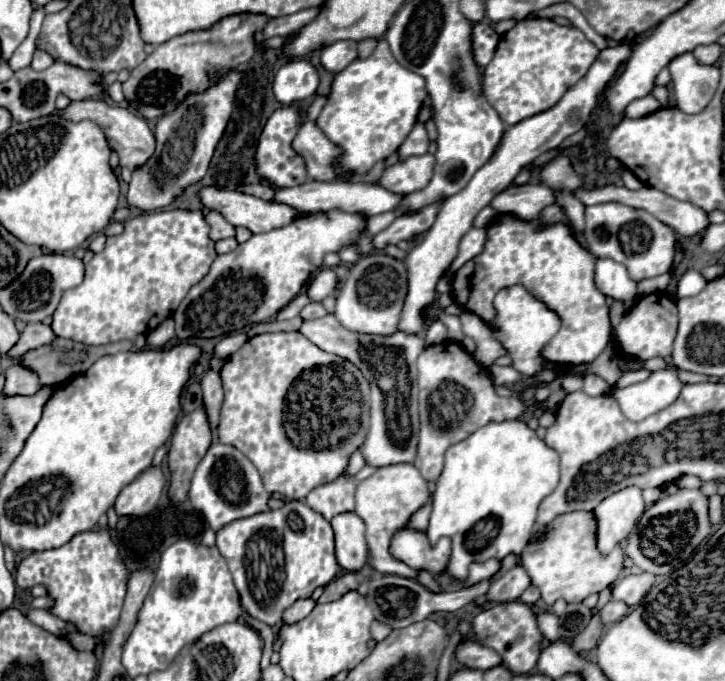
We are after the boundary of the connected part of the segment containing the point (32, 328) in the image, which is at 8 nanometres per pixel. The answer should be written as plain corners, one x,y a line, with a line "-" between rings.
31,322
25,326
25,330
21,332
21,338
19,342
15,344
15,348
9,352
11,356
23,356
35,348
41,348
41,346
47,346
55,340
57,336
53,334
53,330
41,322

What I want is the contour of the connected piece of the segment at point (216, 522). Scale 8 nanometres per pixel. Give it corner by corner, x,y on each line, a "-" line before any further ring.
221,442
211,444
211,448
203,456
203,460
199,462
199,466
193,474
193,480
191,480
188,499
193,504
195,511
202,516
206,526
213,530
219,530
233,520
247,518
257,512
269,510
267,508
269,494
265,492
265,488
261,484
257,468
235,446
221,444

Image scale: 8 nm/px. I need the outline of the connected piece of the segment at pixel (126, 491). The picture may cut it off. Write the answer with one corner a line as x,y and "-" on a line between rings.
159,468
145,470
137,480
133,480
129,486
121,490
121,494
115,500
115,512
117,516
145,516
149,514
157,500
161,498
161,492
165,488
167,480

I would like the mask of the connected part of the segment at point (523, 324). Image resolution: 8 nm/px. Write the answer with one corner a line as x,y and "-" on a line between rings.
521,286
501,290
495,296
495,310
497,310
495,318
497,330
493,330
493,336
509,350
509,356
513,358
513,368
517,368
523,374
535,374
543,370
545,358
541,356
541,348
557,334
561,324
559,316

